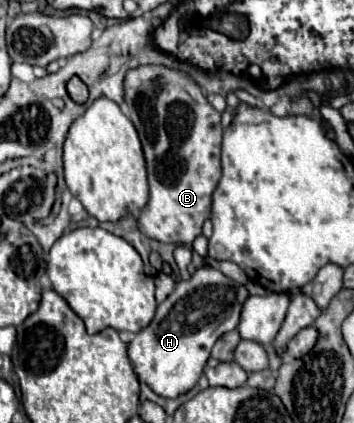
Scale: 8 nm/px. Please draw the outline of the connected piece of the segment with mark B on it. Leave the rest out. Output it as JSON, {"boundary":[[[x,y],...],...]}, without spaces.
{"boundary":[[[142,65],[128,71],[126,81],[126,105],[128,115],[140,135],[146,163],[148,163],[148,183],[150,201],[138,215],[138,223],[144,235],[164,243],[192,245],[192,241],[202,233],[202,223],[210,219],[212,193],[220,183],[220,141],[222,125],[220,113],[208,103],[200,87],[182,71],[168,69],[160,65]]]}

